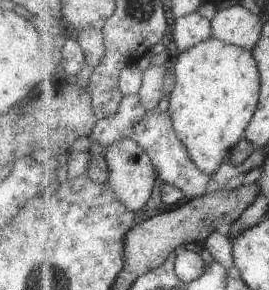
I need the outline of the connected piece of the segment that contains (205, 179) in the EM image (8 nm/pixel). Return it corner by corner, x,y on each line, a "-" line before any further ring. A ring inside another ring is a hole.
139,93
125,96
119,112
114,117
99,119
89,136
90,141
98,142
105,149
121,139
131,139
148,152
162,184
176,186
192,199
202,197
211,188
209,182
213,179
212,176
201,170
191,158
174,127
171,113
168,110
165,112
159,112
158,109
149,110
143,104

